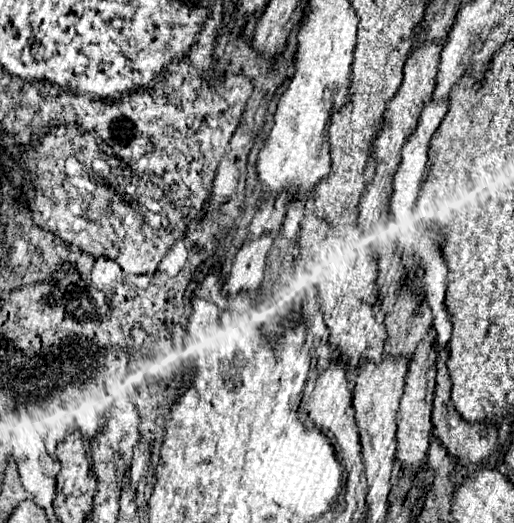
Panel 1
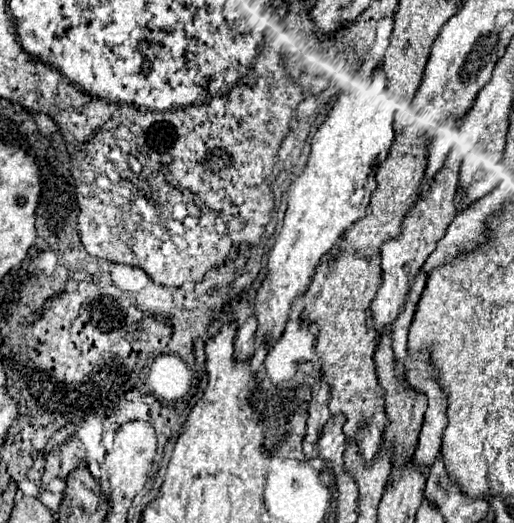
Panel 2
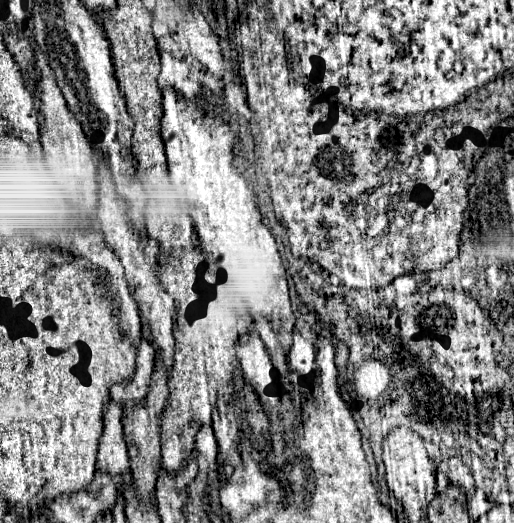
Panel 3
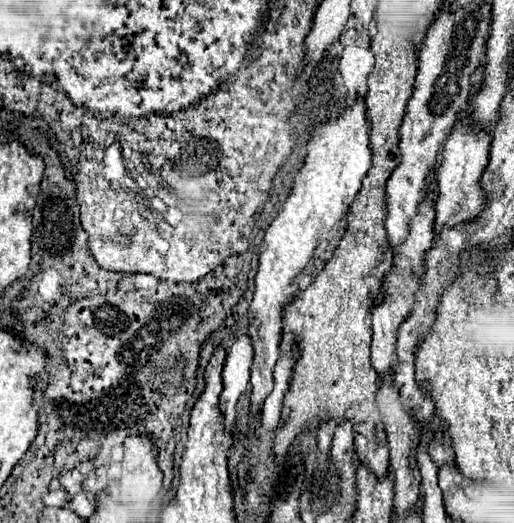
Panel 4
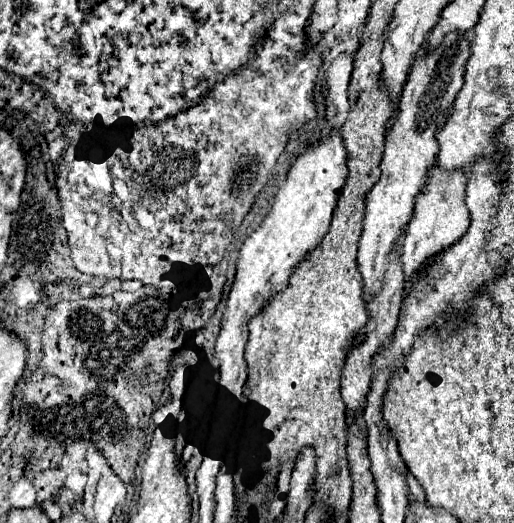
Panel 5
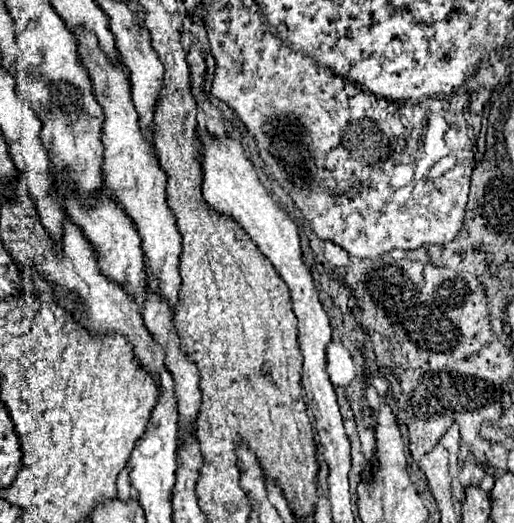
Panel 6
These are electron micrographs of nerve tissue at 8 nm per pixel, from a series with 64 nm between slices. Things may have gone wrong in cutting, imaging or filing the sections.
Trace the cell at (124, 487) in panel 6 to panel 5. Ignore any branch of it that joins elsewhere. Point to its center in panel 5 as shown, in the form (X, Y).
(418, 494)

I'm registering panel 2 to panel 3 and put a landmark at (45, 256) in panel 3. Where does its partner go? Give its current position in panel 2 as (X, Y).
(502, 267)

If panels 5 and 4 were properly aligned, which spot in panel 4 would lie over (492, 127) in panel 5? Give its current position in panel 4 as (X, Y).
(512, 105)

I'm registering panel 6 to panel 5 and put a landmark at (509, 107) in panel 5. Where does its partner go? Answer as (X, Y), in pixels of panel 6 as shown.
(24, 89)

